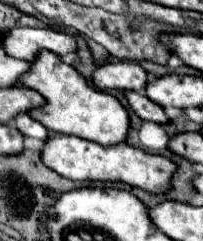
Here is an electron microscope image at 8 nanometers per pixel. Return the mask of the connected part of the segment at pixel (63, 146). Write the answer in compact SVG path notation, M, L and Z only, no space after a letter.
M50 134L40 158L44 166L58 172L70 180L104 180L104 182L126 182L130 186L148 190L152 194L166 192L170 188L170 178L176 172L176 164L164 156L148 154L140 148L132 148L126 142L114 146L102 146L96 142L86 142L76 136L66 134Z

